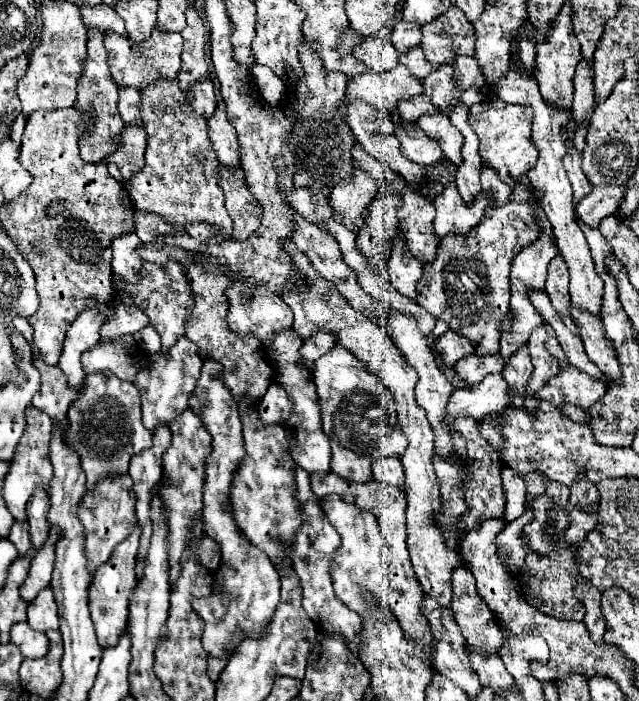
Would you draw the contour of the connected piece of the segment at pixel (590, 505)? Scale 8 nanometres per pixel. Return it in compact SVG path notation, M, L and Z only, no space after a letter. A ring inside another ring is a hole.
M580 475L580 479L576 479L576 483L572 483L570 487L570 503L574 507L580 507L582 511L594 511L598 501L600 501L600 493L596 485L588 483L588 479Z

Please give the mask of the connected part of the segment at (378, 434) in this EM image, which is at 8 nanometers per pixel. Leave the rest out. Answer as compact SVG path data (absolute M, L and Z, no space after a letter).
M334 345L334 349L320 357L314 365L322 429L330 439L332 449L332 471L348 481L368 483L374 479L372 465L378 459L386 455L404 455L406 439L396 419L392 393L384 387L384 383L380 383L380 377L366 369L356 369L362 363L340 345Z

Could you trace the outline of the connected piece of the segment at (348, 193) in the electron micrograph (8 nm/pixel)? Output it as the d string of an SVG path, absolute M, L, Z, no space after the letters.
M356 163L352 167L354 167L352 179L348 179L348 183L338 183L334 187L330 203L336 209L336 213L340 213L344 225L356 233L358 227L362 225L362 213L378 189L370 173L360 169Z

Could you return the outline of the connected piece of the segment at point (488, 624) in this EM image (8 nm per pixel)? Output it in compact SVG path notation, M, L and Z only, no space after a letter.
M456 567L452 571L452 611L454 611L456 623L462 629L464 639L468 641L468 647L472 647L472 651L480 651L480 655L498 655L500 645L504 645L506 637L502 635L494 613L480 599L478 591L476 591L474 575L466 567Z

